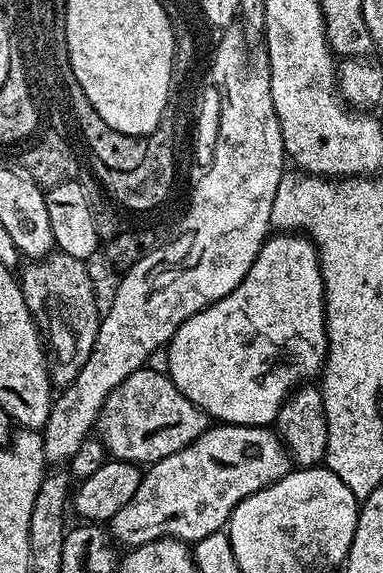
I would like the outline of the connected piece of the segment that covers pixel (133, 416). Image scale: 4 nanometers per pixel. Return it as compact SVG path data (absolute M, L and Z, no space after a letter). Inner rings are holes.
M148 366L128 374L112 394L104 402L104 406L98 415L96 425L97 439L101 440L107 453L113 459L126 460L129 464L139 466L149 466L157 462L160 458L168 458L168 454L176 454L176 450L184 450L200 434L205 432L208 427L208 417L206 413L201 412L180 390L171 382L169 375L165 372L157 372Z

